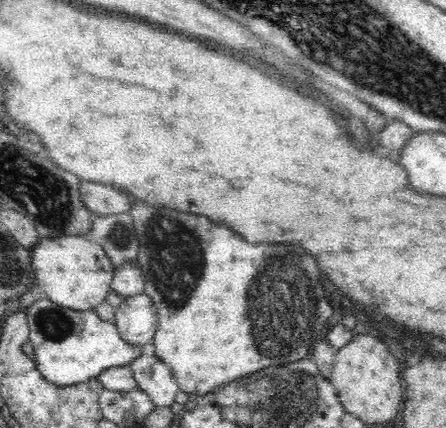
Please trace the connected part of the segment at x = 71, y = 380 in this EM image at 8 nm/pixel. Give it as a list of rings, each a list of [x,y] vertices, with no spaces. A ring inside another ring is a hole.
[[[49,298],[38,299],[26,309],[27,323],[30,329],[29,343],[33,347],[36,369],[47,381],[61,387],[77,385],[100,376],[111,367],[130,366],[141,355],[141,348],[127,343],[120,334],[115,321],[107,321],[97,315],[94,309],[75,311],[67,309]]]

